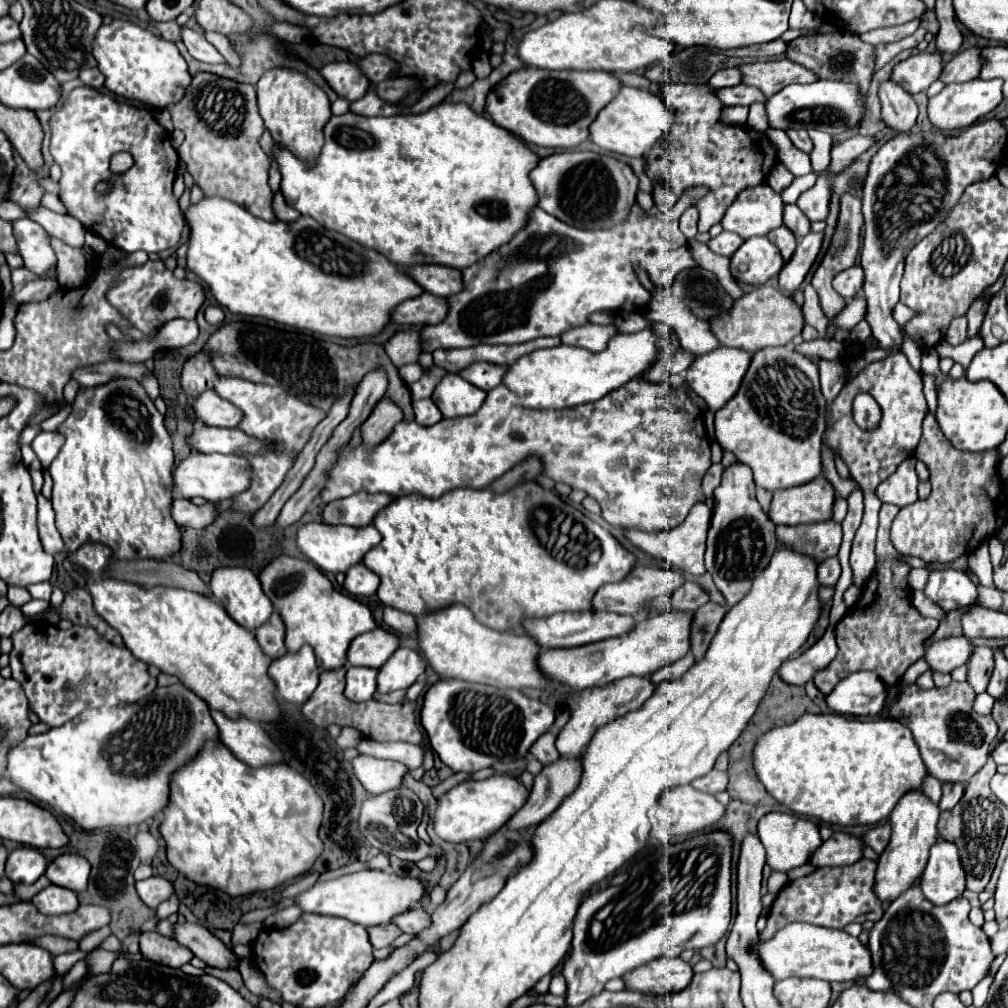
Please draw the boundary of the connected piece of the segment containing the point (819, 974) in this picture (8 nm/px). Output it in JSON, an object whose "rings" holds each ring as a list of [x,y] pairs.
{"rings":[[[795,922],[785,926],[769,942],[757,944],[761,962],[771,972],[775,980],[783,978],[817,978],[825,982],[855,982],[857,978],[867,978],[873,972],[871,952],[857,938],[843,930],[821,928],[813,924]]]}

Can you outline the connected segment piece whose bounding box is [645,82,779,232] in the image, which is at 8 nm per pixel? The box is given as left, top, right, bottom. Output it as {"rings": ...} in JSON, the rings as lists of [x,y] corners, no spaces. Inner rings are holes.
{"rings":[[[668,82],[661,86],[661,91],[667,108],[673,112],[673,128],[671,128],[669,136],[663,136],[663,140],[659,140],[647,152],[645,174],[649,176],[649,180],[653,184],[657,180],[663,180],[669,186],[669,190],[675,194],[675,198],[681,198],[687,188],[705,186],[707,194],[695,202],[695,208],[699,210],[699,232],[707,232],[713,224],[721,222],[721,218],[725,216],[725,210],[729,208],[729,204],[733,204],[733,200],[739,196],[739,192],[743,192],[749,186],[759,186],[759,184],[767,182],[771,168],[779,162],[777,148],[773,146],[773,142],[769,140],[769,136],[765,132],[757,132],[749,126],[733,126],[733,124],[721,122],[721,112],[725,108],[725,104],[717,98],[717,88],[713,88],[711,84]]]}

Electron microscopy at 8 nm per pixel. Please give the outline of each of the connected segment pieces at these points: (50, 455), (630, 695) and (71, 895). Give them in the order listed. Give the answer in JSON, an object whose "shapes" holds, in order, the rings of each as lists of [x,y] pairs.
{"shapes":[[[[41,432],[35,440],[33,440],[33,450],[41,460],[43,468],[49,468],[49,464],[53,462],[53,458],[59,454],[63,440],[59,432]]],[[[629,676],[629,680],[617,680],[617,684],[611,684],[609,688],[589,688],[589,692],[581,692],[577,700],[569,706],[571,718],[563,726],[563,730],[557,736],[557,750],[563,756],[581,756],[583,748],[591,742],[593,734],[605,726],[607,722],[625,716],[631,710],[637,710],[651,694],[655,692],[655,686],[649,678],[639,678],[639,676]]],[[[49,884],[45,890],[41,890],[39,894],[35,894],[31,898],[31,902],[39,908],[41,914],[45,916],[59,916],[59,914],[67,914],[73,912],[79,906],[77,894],[73,890]]]]}

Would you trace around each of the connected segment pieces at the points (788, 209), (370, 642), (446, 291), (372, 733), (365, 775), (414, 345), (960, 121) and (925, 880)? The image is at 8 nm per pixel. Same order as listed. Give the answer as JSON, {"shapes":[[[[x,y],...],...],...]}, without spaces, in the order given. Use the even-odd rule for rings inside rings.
{"shapes":[[[[785,204],[785,216],[783,216],[783,220],[785,220],[785,226],[797,236],[797,240],[801,240],[803,236],[807,236],[809,230],[811,230],[809,218],[795,204]]],[[[375,628],[373,632],[365,632],[357,638],[353,638],[353,644],[349,644],[349,656],[347,662],[351,666],[365,666],[365,668],[381,668],[387,658],[397,650],[399,640],[395,634]]],[[[419,264],[405,268],[409,276],[413,276],[427,292],[435,296],[453,296],[461,290],[461,270],[437,264]]],[[[337,668],[333,672],[321,672],[321,680],[317,690],[309,696],[309,700],[303,704],[303,716],[311,720],[315,726],[327,728],[329,724],[339,726],[351,726],[357,728],[365,738],[377,740],[377,742],[389,742],[389,740],[403,740],[411,744],[423,744],[421,728],[415,720],[415,704],[383,704],[383,702],[351,702],[343,696],[345,688],[345,670]]],[[[357,756],[353,760],[355,776],[371,794],[381,794],[403,784],[409,768],[405,764],[397,764],[395,760],[379,760],[373,756]]],[[[397,332],[387,344],[385,344],[385,352],[391,358],[391,362],[401,368],[409,362],[417,362],[419,354],[421,354],[421,346],[419,346],[419,334],[417,332]]],[[[975,78],[963,84],[947,84],[937,96],[929,100],[929,120],[939,130],[963,130],[975,124],[981,116],[993,112],[1003,100],[1001,80],[981,80]]],[[[939,840],[931,848],[931,858],[921,878],[921,890],[935,906],[949,904],[965,890],[965,870],[961,866],[957,846]]]]}

